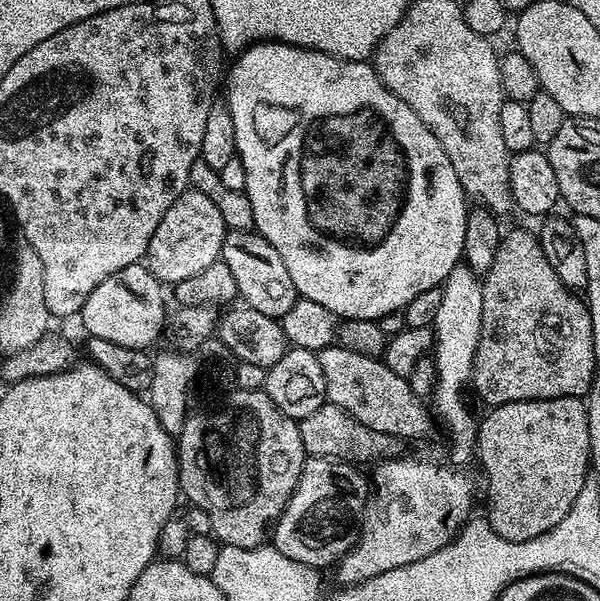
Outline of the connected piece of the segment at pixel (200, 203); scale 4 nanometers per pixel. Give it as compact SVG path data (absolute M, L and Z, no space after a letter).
M195 190L186 191L174 202L174 206L170 206L170 210L166 210L162 222L158 222L158 230L154 230L154 238L150 238L146 266L154 278L165 286L183 282L221 259L225 233L218 206L214 206L206 194Z

